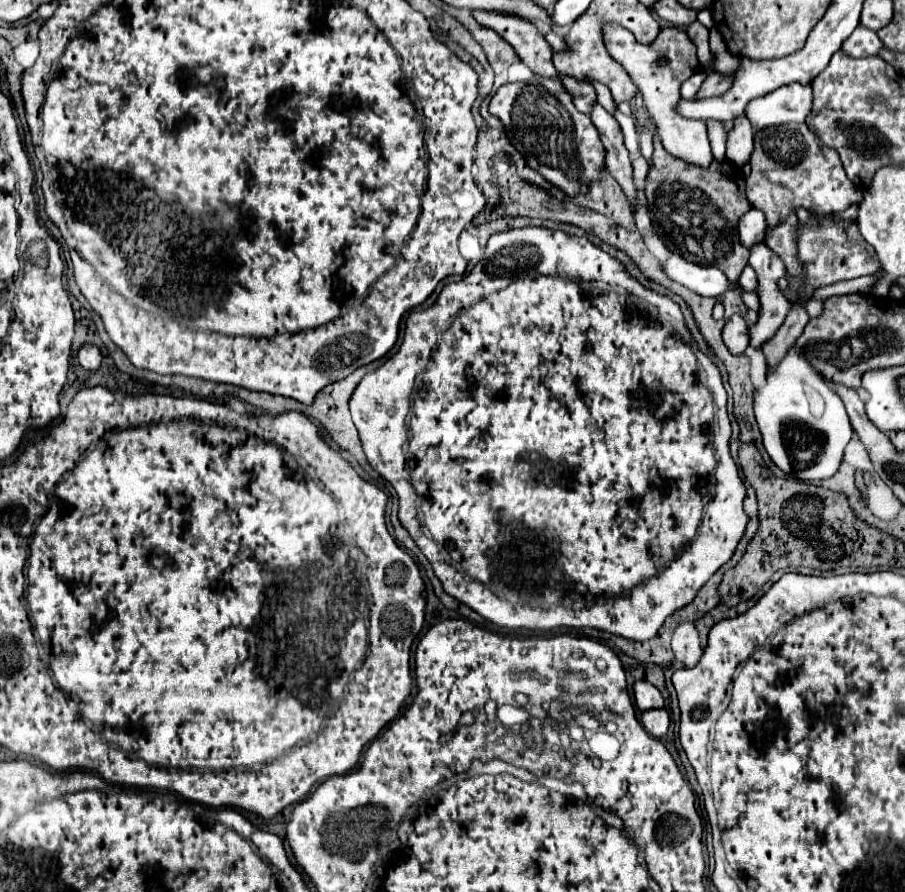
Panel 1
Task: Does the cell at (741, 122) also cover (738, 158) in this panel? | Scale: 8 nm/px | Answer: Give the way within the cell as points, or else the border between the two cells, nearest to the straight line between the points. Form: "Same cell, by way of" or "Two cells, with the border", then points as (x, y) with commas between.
Same cell, by way of (740, 140)

